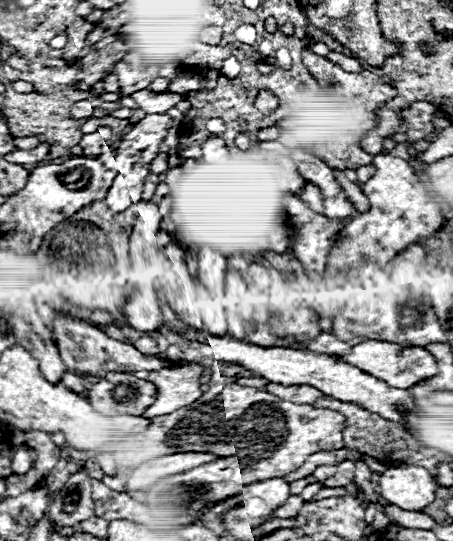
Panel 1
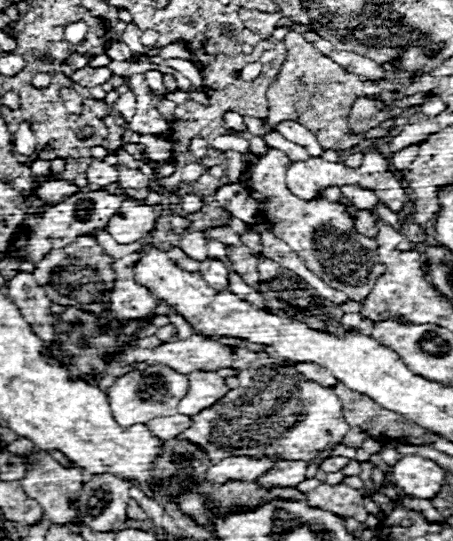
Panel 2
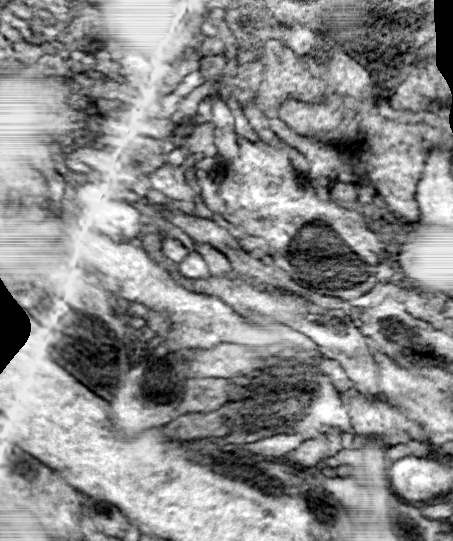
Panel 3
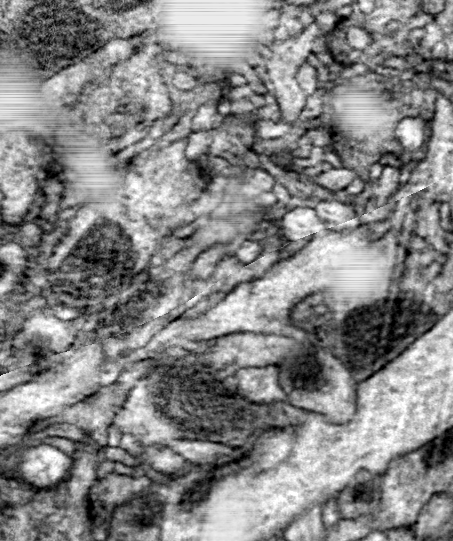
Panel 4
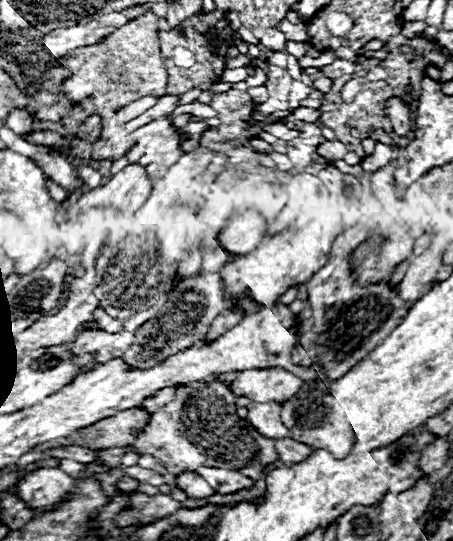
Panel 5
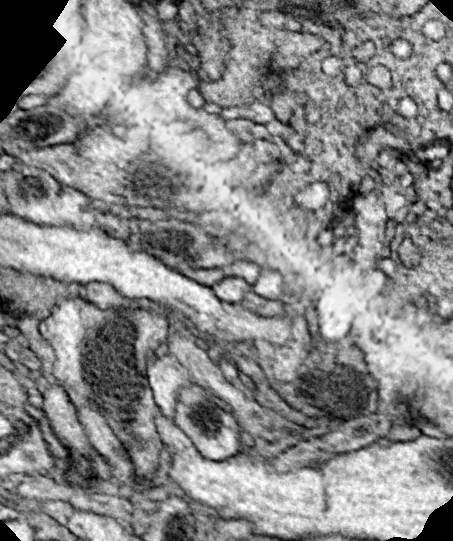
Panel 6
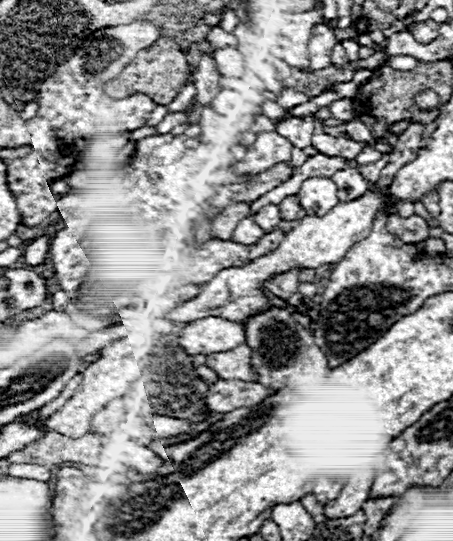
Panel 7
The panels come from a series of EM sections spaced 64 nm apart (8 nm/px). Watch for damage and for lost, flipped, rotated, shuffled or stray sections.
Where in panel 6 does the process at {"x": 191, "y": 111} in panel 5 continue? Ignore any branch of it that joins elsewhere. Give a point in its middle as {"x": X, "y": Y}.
{"x": 266, "y": 150}

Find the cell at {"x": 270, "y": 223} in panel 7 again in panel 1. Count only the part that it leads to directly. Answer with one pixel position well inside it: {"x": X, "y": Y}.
{"x": 211, "y": 269}

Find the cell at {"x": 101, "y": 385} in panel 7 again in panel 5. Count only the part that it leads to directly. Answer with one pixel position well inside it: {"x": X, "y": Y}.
{"x": 185, "y": 321}

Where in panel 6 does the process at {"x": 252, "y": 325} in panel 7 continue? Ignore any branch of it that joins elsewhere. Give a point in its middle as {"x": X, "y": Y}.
{"x": 210, "y": 428}

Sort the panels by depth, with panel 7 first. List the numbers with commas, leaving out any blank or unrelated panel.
7, 3, 4, 5, 2, 6, 1

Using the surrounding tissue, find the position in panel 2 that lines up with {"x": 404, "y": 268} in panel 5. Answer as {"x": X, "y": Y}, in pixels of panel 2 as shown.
{"x": 41, "y": 283}

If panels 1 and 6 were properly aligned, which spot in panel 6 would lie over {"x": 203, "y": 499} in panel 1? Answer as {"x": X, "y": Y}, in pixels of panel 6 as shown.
{"x": 61, "y": 457}

